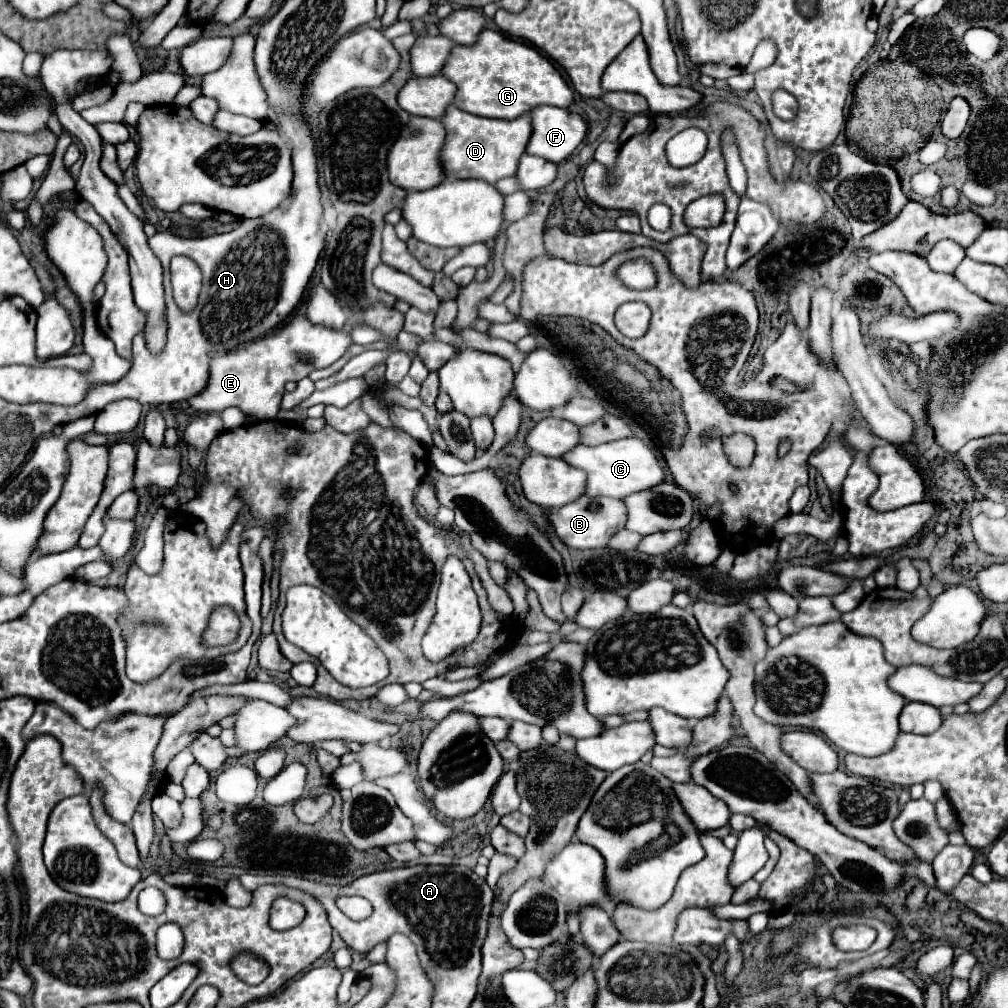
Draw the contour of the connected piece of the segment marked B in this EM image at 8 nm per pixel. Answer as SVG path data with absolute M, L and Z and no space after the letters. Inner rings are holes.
M580 496L578 500L552 510L552 514L548 516L550 524L554 526L554 532L558 534L558 538L568 546L568 548L578 548L578 550L586 550L586 548L604 548L608 538L612 534L616 534L618 530L624 528L626 522L626 506L622 504L622 500L616 498L590 498L590 496Z

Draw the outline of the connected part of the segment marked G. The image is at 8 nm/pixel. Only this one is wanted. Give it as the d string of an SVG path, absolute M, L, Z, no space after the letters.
M496 30L490 34L478 34L478 40L470 46L454 46L450 60L446 60L442 74L458 86L454 106L468 114L484 118L518 118L532 108L548 104L568 108L572 104L572 88L534 46L506 38Z

